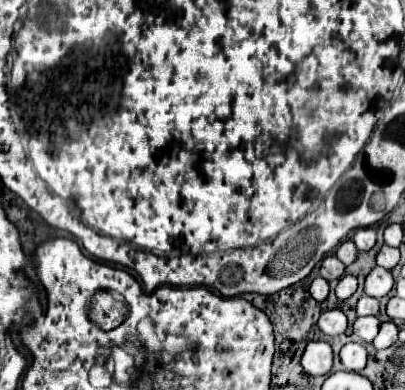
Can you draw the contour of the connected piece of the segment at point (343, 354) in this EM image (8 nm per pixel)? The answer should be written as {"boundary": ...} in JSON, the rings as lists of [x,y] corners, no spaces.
{"boundary":[[[345,344],[339,352],[341,364],[345,366],[345,370],[353,370],[353,372],[361,372],[367,364],[367,350],[361,344]]]}

